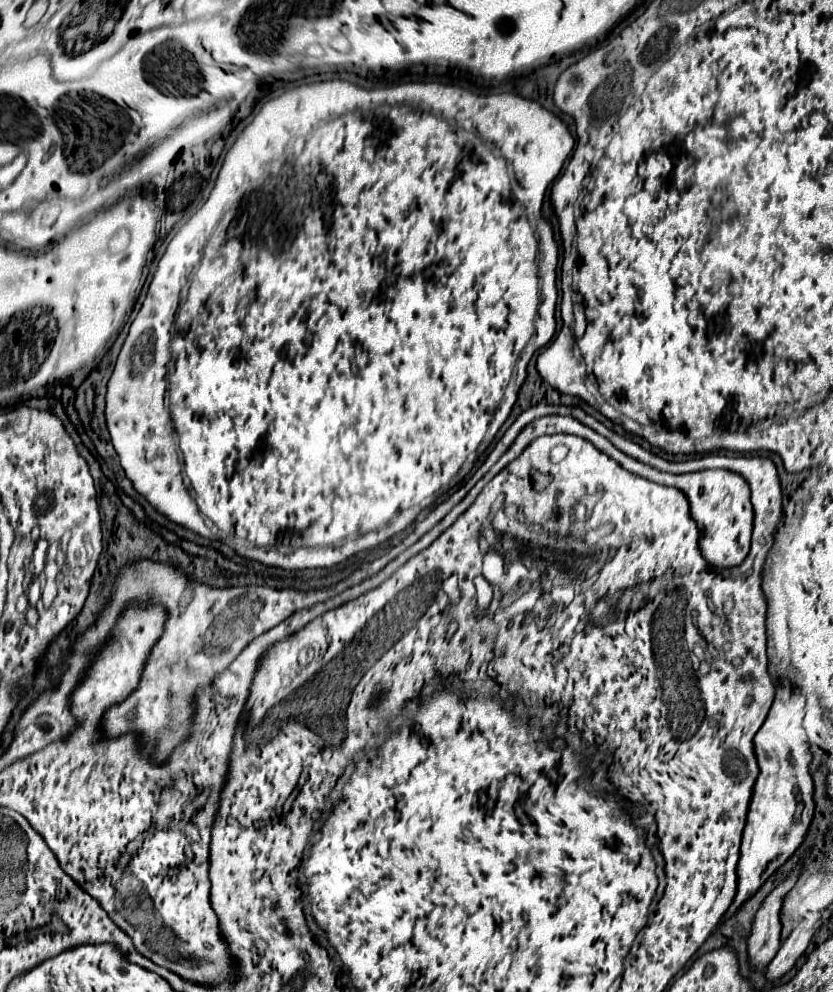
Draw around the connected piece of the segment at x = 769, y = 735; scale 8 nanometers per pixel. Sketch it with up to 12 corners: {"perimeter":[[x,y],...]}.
{"perimeter":[[779,682],[755,736],[731,918],[795,854],[815,802],[805,702]]}

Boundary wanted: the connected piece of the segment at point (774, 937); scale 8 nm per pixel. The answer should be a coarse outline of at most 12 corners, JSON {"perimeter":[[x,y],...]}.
{"perimeter":[[801,866],[767,896],[747,942],[751,970],[765,970],[781,946],[779,908]]}

